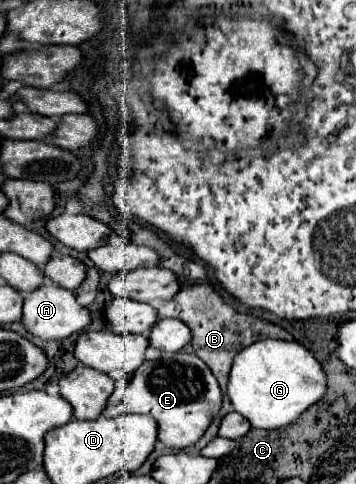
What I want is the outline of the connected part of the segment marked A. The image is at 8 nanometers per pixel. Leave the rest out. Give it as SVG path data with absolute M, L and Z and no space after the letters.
M45 284L25 298L23 322L31 334L45 340L59 340L59 338L69 338L71 334L87 328L93 322L93 316L89 308L77 304L75 292L63 290L61 286L55 286L55 284Z

